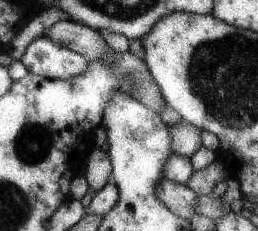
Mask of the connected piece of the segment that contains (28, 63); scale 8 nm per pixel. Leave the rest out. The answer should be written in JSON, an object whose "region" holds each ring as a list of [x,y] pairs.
{"region":[[[48,35],[32,40],[21,61],[29,73],[61,81],[83,75],[89,67],[85,56],[55,43]]]}

